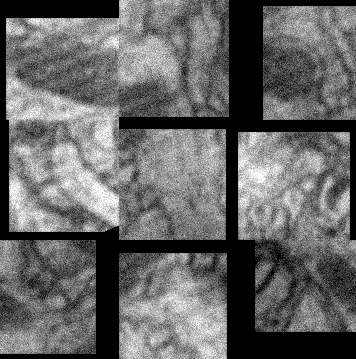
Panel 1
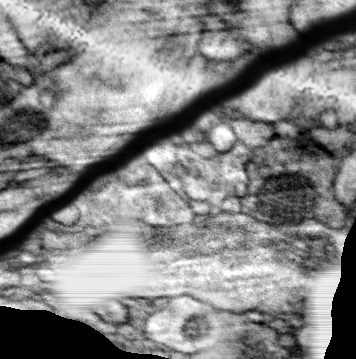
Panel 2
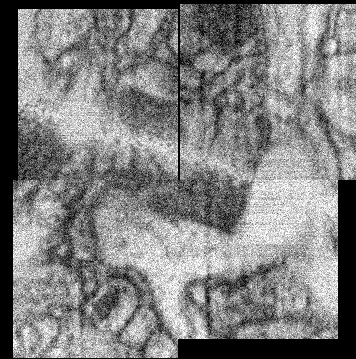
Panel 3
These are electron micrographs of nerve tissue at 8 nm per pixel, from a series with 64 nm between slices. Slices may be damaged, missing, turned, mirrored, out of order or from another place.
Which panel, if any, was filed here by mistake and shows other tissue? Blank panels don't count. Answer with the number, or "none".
none

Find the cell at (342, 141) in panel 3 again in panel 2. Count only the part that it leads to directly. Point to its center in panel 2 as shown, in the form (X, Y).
(110, 311)

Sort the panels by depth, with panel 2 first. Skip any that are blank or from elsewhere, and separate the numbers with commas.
2, 1, 3

